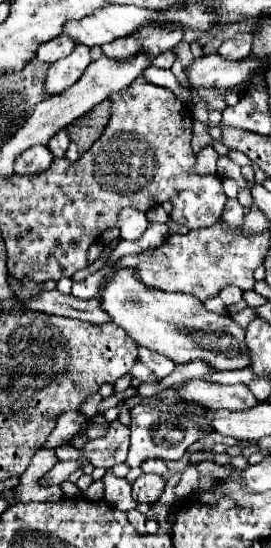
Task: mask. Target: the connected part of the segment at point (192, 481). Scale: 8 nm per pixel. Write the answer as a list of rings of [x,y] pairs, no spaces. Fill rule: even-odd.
[[[194,464],[185,468],[180,481],[177,483],[175,487],[175,494],[178,499],[182,499],[182,497],[192,495],[199,490],[199,479],[198,471],[196,470],[196,466]]]

